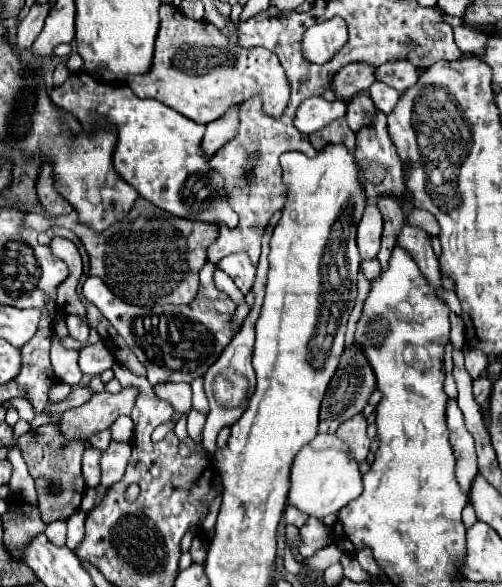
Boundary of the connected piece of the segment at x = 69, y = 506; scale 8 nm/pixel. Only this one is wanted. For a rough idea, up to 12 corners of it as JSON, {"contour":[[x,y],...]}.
{"contour":[[56,424],[18,438],[46,524],[68,520],[86,490],[84,442]]}

